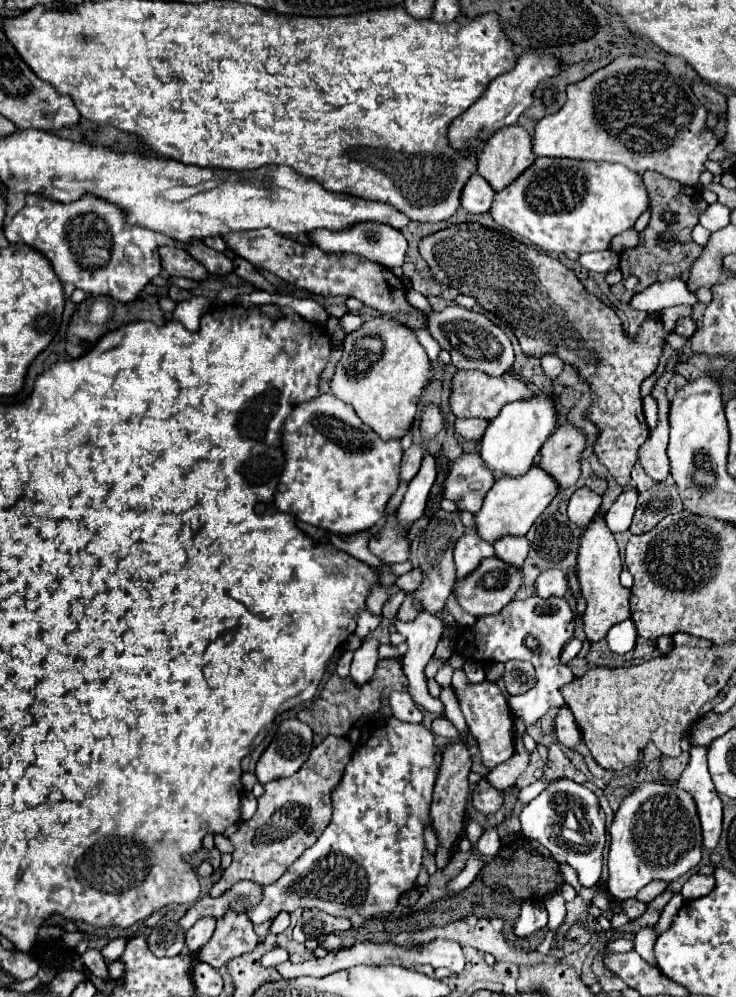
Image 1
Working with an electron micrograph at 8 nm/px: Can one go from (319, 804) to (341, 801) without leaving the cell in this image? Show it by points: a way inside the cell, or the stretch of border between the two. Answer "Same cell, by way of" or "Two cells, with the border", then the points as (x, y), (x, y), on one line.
Two cells, with the border (313, 843), (316, 843), (318, 836), (324, 832), (326, 826), (332, 821), (330, 794), (342, 779), (348, 763)

